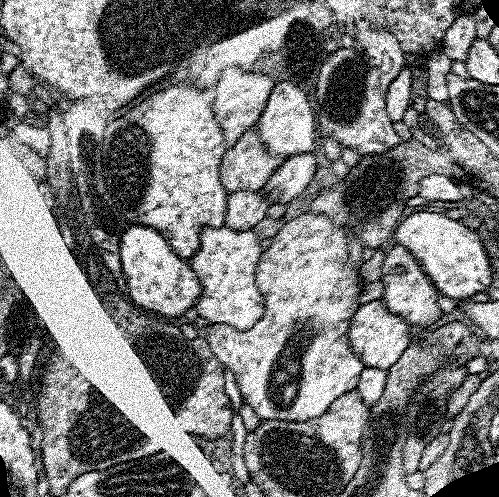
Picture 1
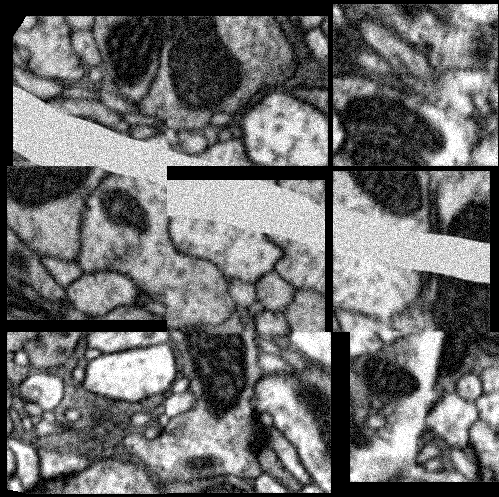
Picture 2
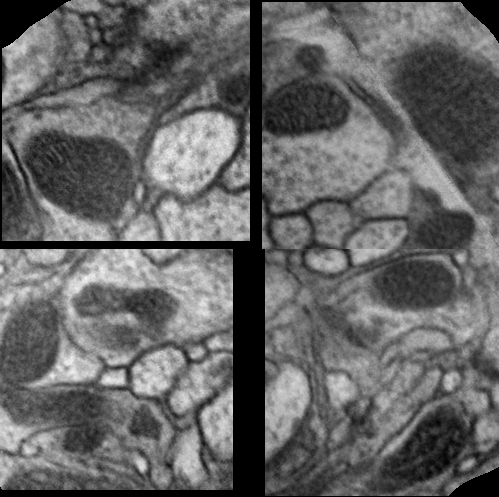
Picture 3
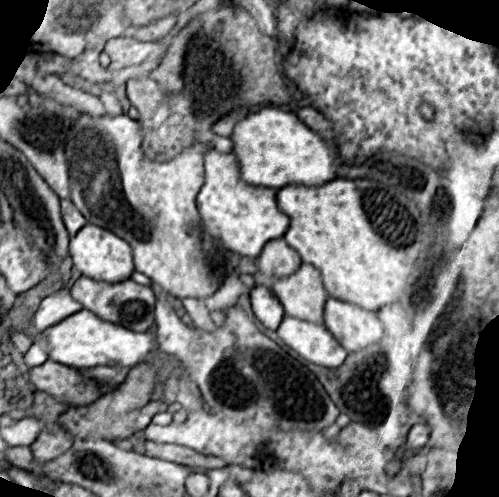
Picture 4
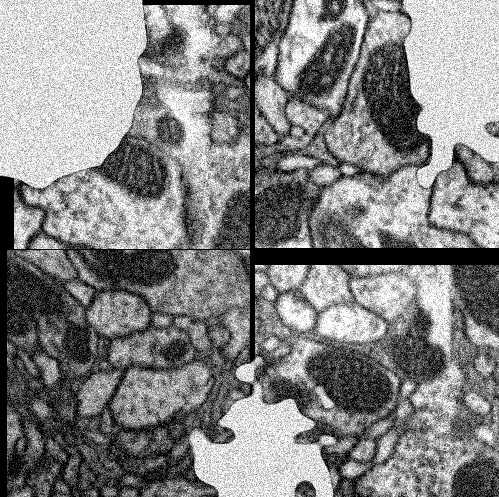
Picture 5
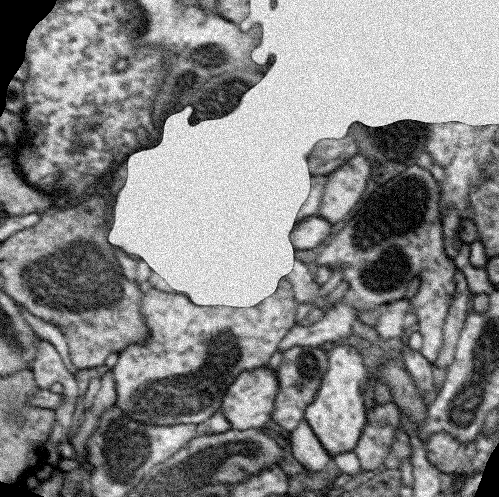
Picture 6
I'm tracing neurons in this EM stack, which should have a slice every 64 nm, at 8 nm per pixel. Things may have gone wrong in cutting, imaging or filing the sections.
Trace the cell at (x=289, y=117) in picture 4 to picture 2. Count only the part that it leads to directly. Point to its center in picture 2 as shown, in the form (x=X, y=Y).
(x=281, y=132)

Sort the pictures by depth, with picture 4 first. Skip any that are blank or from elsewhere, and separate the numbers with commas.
4, 6, 5, 3, 1, 2

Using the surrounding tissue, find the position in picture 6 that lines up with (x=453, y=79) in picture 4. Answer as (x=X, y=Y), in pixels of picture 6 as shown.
(x=85, y=40)

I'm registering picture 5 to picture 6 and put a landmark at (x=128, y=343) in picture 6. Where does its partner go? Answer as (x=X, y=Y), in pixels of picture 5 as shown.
(x=366, y=177)

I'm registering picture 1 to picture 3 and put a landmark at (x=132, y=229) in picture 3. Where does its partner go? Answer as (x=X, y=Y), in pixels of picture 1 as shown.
(x=222, y=350)

